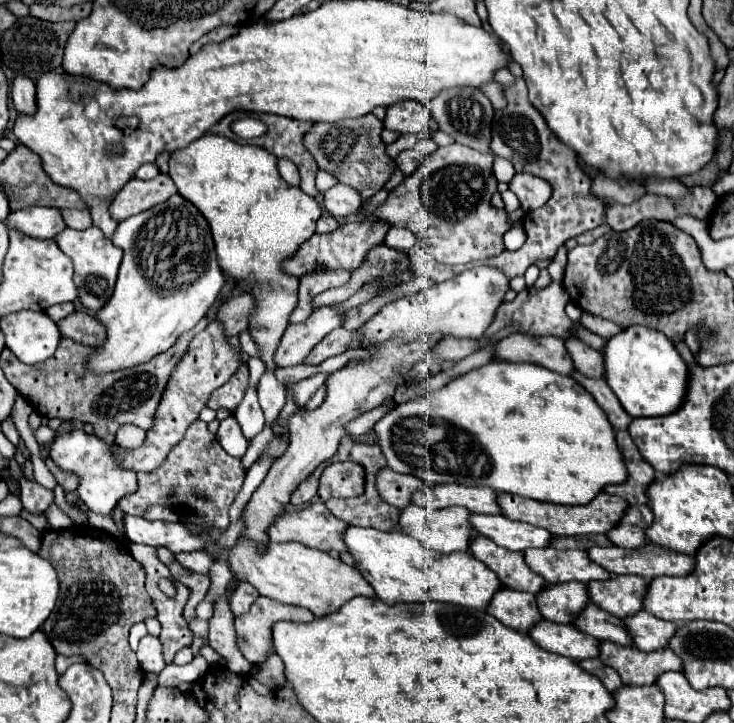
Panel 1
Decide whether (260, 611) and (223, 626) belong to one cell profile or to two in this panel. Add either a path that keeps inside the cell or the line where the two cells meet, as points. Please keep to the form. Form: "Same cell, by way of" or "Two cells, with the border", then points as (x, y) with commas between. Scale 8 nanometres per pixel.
Two cells, with the border (234, 616), (234, 628), (236, 633), (237, 649), (239, 649), (239, 651), (243, 654), (243, 657), (247, 661), (249, 661), (249, 663), (252, 664)

